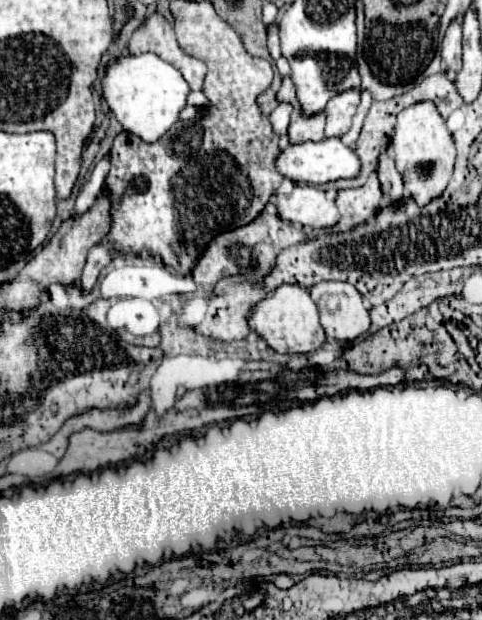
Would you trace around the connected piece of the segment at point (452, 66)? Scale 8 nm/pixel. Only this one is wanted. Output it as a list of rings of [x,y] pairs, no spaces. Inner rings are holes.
[[[453,19],[445,31],[441,55],[449,71],[457,73],[461,69],[461,21],[459,19]]]

